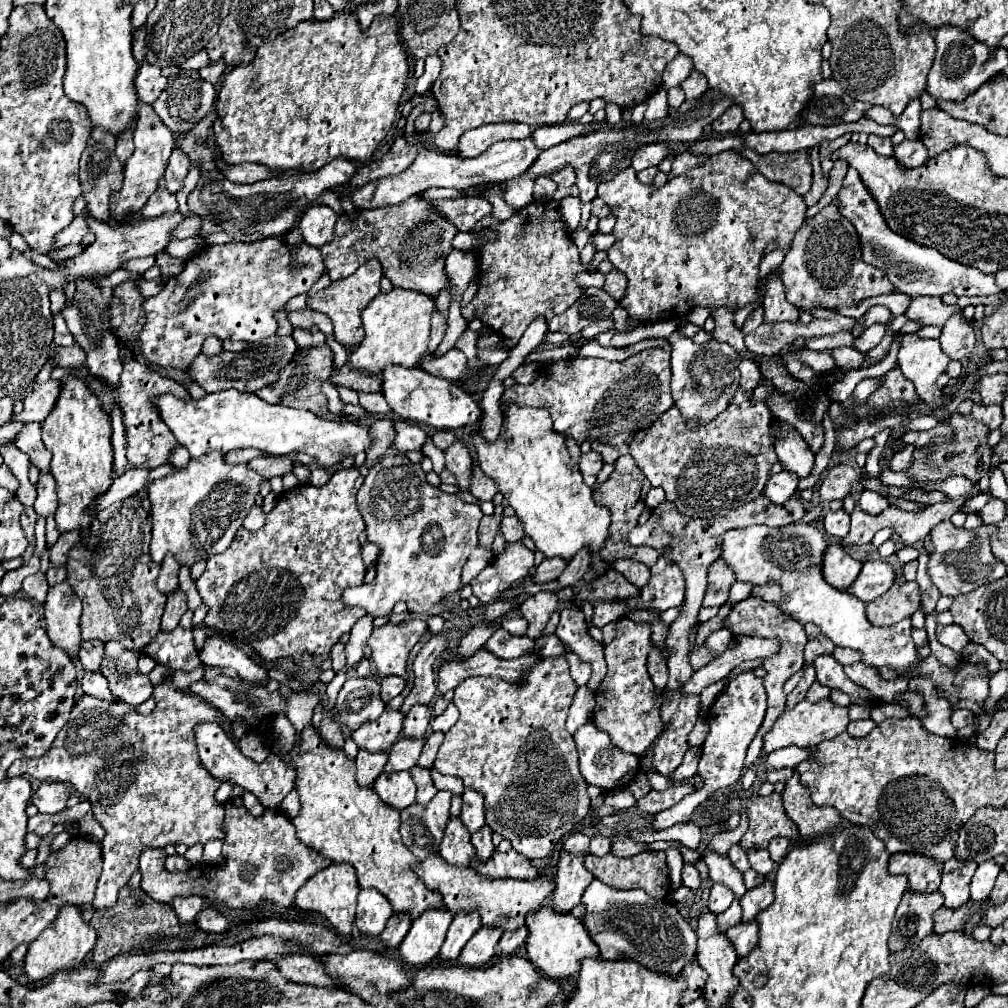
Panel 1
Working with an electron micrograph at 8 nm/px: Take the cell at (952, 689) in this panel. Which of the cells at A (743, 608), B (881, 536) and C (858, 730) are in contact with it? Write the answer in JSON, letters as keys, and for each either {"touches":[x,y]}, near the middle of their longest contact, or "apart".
{"A":{"touches":[788,615]},"B":"apart","C":"apart"}

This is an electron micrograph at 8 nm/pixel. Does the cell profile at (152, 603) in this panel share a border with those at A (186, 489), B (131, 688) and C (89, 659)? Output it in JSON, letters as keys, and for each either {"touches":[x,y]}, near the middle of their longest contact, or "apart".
{"A":{"touches":[150,540]},"B":{"touches":[122,646]},"C":{"touches":[93,639]}}

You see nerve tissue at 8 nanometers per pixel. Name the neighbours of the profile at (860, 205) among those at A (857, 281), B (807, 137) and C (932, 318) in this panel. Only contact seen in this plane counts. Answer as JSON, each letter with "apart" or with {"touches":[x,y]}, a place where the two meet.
{"A":{"touches":[861,247]},"B":"apart","C":{"touches":[926,295]}}

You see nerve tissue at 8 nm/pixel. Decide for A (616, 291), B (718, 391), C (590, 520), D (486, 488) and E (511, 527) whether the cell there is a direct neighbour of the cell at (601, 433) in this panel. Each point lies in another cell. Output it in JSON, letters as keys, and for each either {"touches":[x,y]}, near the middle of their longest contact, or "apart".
{"A":"apart","B":{"touches":[670,380]},"C":{"touches":[540,407]},"D":"apart","E":"apart"}

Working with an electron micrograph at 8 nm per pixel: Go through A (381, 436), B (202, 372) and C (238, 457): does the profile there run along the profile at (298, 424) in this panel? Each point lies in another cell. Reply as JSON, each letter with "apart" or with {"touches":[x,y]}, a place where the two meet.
{"A":{"touches":[372,439]},"B":{"touches":[234,389]},"C":{"touches":[244,448]}}

